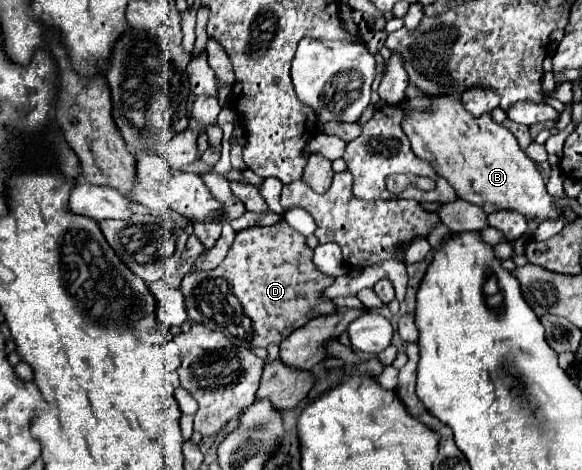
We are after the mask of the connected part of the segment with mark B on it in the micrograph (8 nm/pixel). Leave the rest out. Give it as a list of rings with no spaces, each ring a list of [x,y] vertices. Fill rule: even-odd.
[[[441,95],[441,97],[429,97],[429,99],[431,99],[431,107],[423,109],[423,111],[409,107],[407,99],[399,101],[399,107],[405,113],[401,127],[403,127],[403,133],[409,137],[413,153],[419,159],[431,163],[433,169],[437,171],[437,175],[441,175],[449,181],[449,185],[455,189],[459,199],[469,201],[473,205],[479,205],[485,213],[491,213],[497,209],[515,209],[515,211],[523,213],[527,219],[535,217],[535,219],[543,221],[543,219],[559,217],[559,211],[553,207],[553,197],[547,193],[545,181],[543,181],[539,169],[519,149],[519,143],[509,129],[495,123],[489,113],[485,113],[481,117],[473,117],[473,115],[465,113],[459,97]]]

